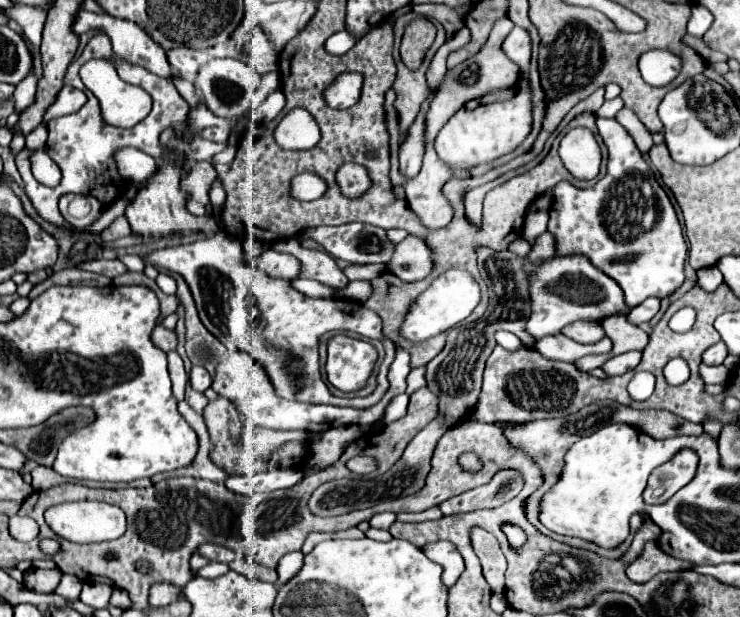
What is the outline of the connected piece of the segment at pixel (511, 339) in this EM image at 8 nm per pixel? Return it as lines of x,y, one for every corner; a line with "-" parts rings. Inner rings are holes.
496,331
496,343
502,345
502,347
506,347
506,349
512,349
512,351
518,349
518,347
522,347
520,339
514,337
514,333
510,333
510,331

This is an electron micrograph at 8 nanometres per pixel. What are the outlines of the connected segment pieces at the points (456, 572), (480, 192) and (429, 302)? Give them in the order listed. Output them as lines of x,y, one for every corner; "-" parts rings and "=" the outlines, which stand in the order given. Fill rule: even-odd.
426,545
422,551
426,553
428,559
442,565
442,569
444,569
442,581
444,581
444,585
452,587
464,571
464,561
462,561
458,549
454,545
=
516,169
516,171
508,171
508,173
500,175
498,179
490,181
490,183
486,183
486,185
474,187
474,189
470,189
470,191
466,193
466,201
464,201
464,203
466,203
466,217
468,217
474,225
480,225
480,217
482,217
482,201
484,201
484,197
486,197
486,193
488,193
490,189
494,189
496,185
504,183
506,179
514,177
516,173
518,173
518,169
=
450,269
442,273
438,279
434,279
432,285
414,301
414,305
410,307
410,313
406,315
404,325
400,327
400,335
414,343
436,337
448,331
450,327
456,327
458,323
462,323
478,303
480,303
478,281
464,269

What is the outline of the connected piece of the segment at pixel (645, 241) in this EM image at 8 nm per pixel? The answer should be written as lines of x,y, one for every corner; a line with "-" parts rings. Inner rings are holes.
596,119
600,137
604,145
608,147
610,159
608,159
608,175
598,181
592,189
578,191
572,185
560,185
554,189
554,201
550,207
550,221
548,231
556,235
556,257
564,255
584,255
592,259
592,265
612,277
624,291
626,305
632,309
638,303
642,303
648,297
666,299
670,293
674,293
686,279
684,275
684,263
686,263
686,241
682,235
682,227
678,223
676,211
666,195
666,191
658,185
656,177
652,175
648,163
644,161
642,153
638,151
636,143
628,135
628,131
616,123
614,119
-
622,253
638,253
636,261
632,263
612,263
614,257

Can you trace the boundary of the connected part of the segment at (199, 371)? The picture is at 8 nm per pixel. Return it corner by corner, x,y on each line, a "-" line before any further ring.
192,367
190,383
192,383
192,389
194,391
204,393
210,387
210,375
208,375
208,371
204,367

